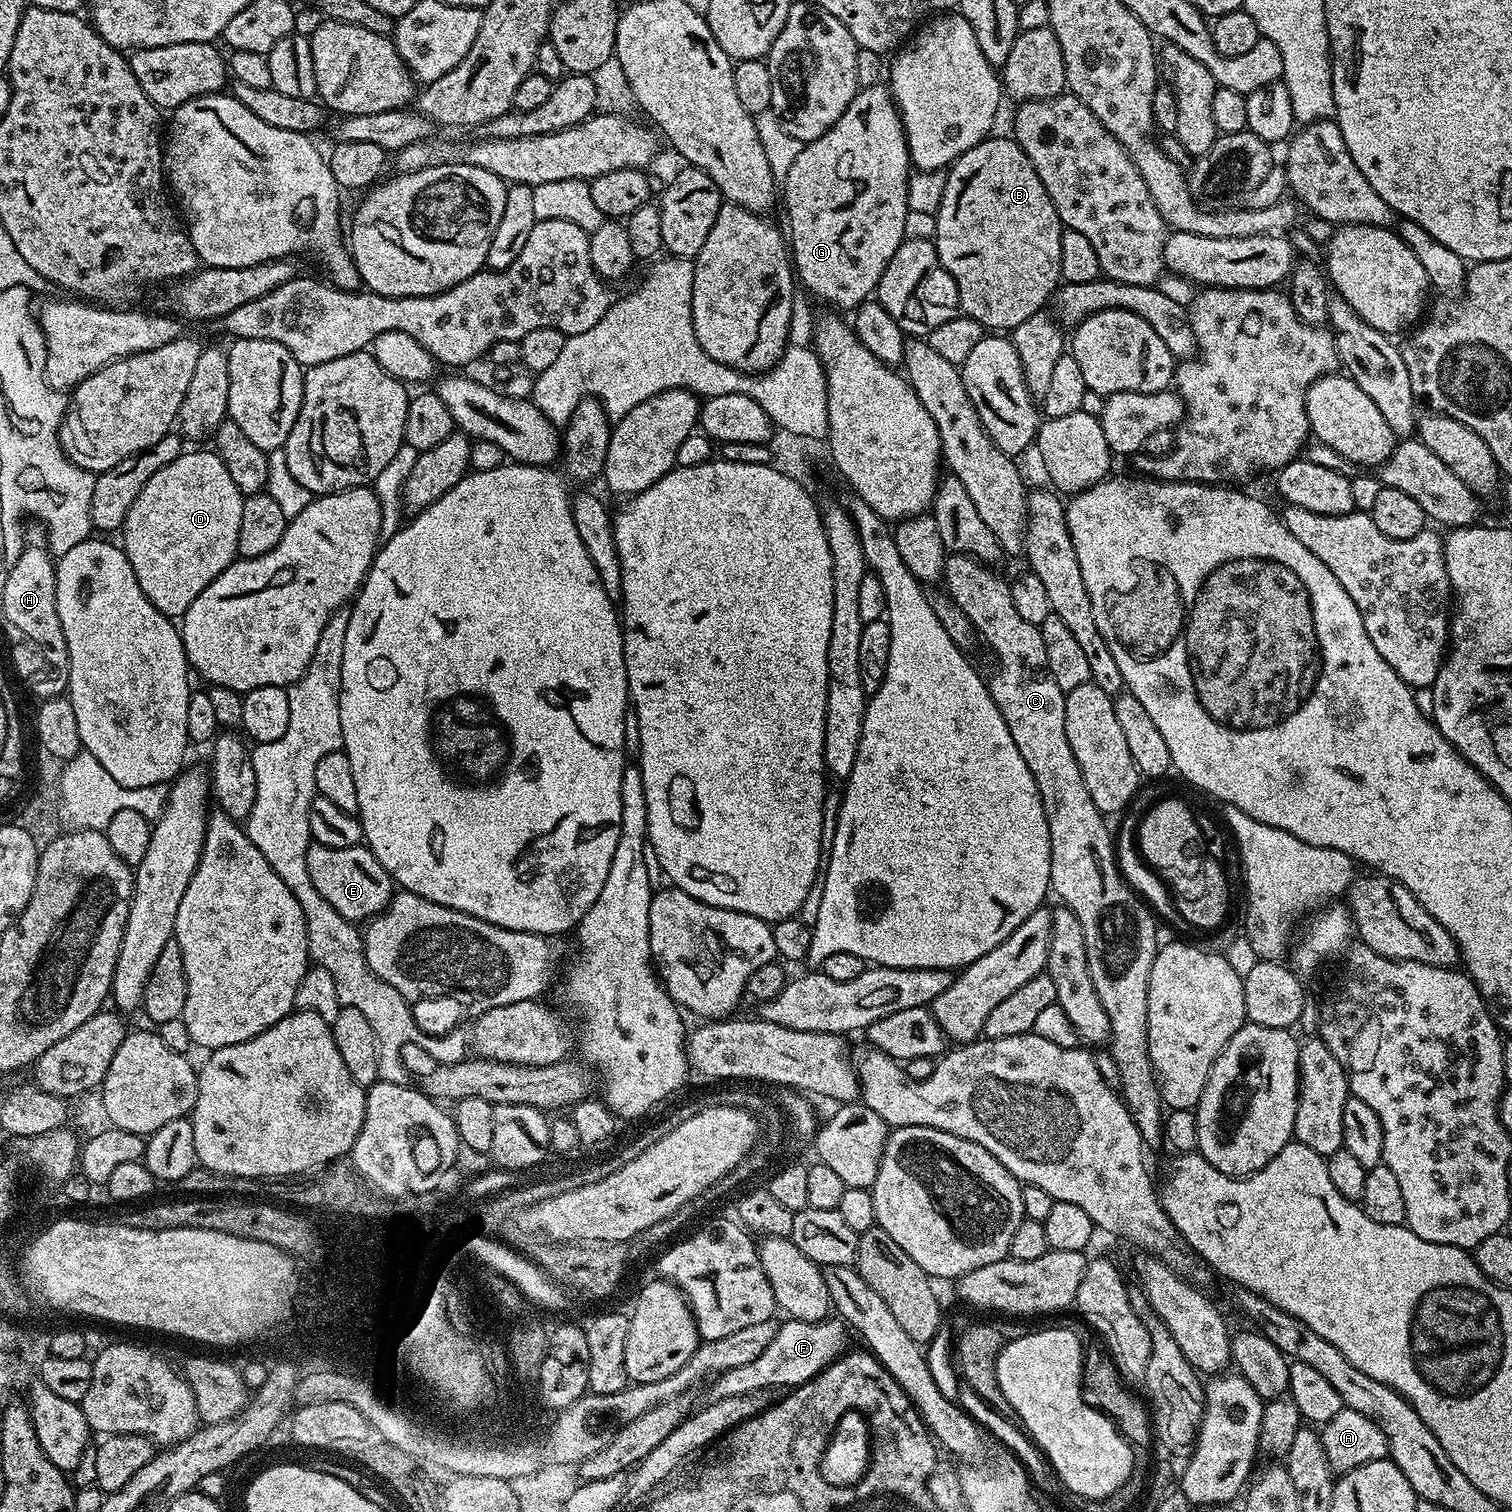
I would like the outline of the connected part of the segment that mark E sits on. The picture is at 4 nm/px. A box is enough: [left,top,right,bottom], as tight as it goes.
[306,842,394,922]

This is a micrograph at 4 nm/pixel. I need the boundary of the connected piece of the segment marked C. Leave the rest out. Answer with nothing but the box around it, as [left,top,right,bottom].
[943,554,1165,1145]

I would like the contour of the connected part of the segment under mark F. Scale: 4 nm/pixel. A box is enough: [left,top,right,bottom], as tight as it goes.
[707,1318,850,1401]

